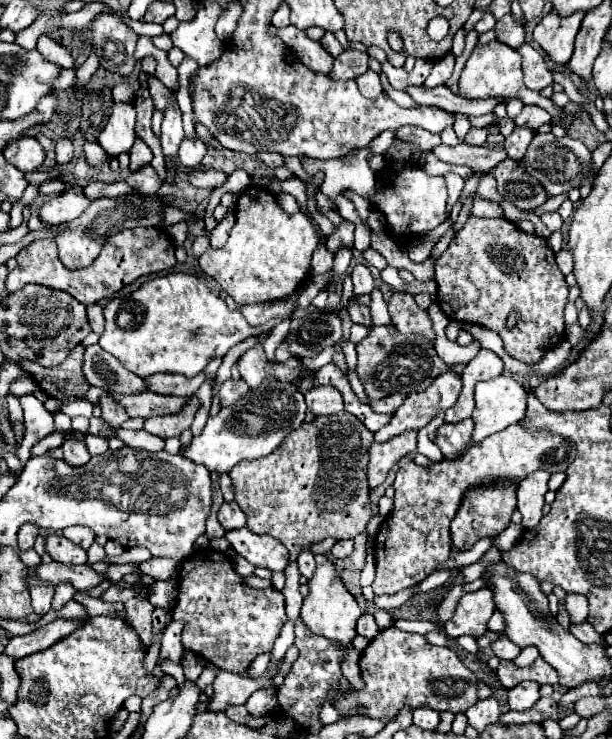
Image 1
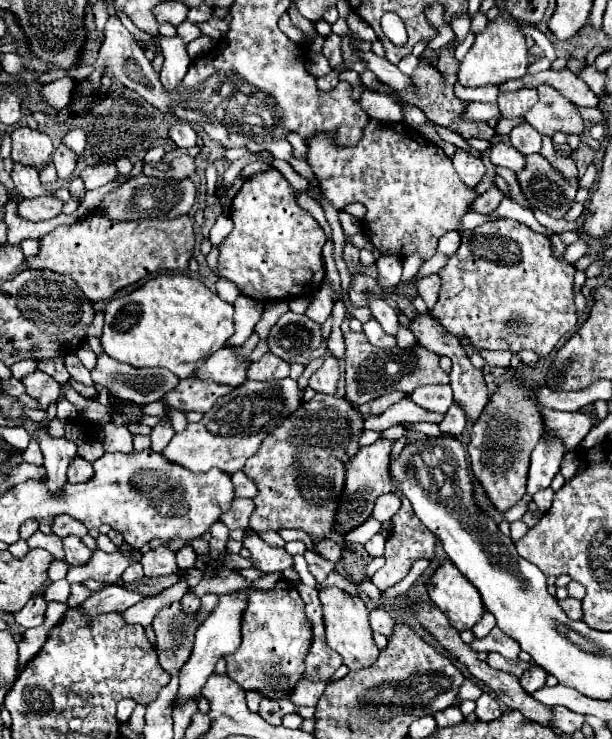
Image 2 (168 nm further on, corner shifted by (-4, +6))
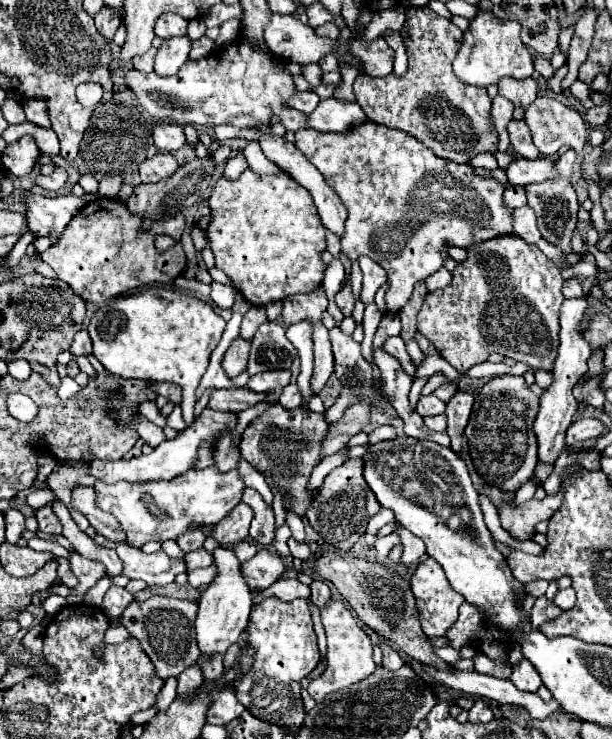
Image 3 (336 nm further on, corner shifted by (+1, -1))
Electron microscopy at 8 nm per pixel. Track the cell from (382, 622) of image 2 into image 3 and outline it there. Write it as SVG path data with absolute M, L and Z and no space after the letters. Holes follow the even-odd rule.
M379 642L379 648L383 650L383 666L389 670L397 670L399 666L403 666L403 658L399 656L397 650L393 650L387 642Z

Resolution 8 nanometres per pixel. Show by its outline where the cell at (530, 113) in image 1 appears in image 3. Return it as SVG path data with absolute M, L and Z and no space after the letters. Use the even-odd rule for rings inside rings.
M505 78L497 84L499 94L513 102L515 108L527 108L537 98L537 82L533 78L525 78L523 82L515 82L513 78Z

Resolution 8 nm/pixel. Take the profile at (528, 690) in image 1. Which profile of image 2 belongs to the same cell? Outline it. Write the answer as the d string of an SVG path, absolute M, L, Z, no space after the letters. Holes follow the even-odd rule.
M530 665L530 669L524 671L524 675L520 677L520 685L526 689L526 693L534 693L544 685L544 681L546 681L546 671L536 665Z

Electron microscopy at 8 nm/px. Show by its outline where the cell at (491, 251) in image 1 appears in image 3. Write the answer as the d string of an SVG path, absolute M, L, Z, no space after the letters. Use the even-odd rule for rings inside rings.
M505 234L505 236L499 236L499 238L491 238L487 242L477 242L477 244L471 244L465 248L467 250L467 258L463 262L459 262L453 270L453 280L449 286L445 286L443 290L439 292L429 292L419 314L417 314L417 330L429 340L433 342L433 346L437 348L437 352L457 370L469 370L473 364L479 364L479 362L485 362L489 358L489 354L497 352L497 354L503 354L507 358L513 358L517 362L523 362L531 368L545 368L551 372L551 366L555 362L555 354L557 354L557 346L559 346L559 310L561 310L561 304L563 304L563 292L561 292L561 286L563 286L563 276L561 272L553 266L553 262L535 246L535 244L527 244L521 236L517 234Z

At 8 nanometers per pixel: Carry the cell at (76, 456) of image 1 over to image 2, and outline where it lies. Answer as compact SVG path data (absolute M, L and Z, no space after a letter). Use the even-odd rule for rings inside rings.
M74 457L70 467L68 467L68 483L86 483L92 479L92 463L80 459L80 457Z

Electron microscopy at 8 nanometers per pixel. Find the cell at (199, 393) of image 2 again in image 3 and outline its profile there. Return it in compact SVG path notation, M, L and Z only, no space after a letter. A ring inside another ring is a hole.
M215 388L209 396L209 408L211 410L231 410L231 412L241 412L247 410L249 406L257 404L263 400L265 394L251 392L249 388Z

